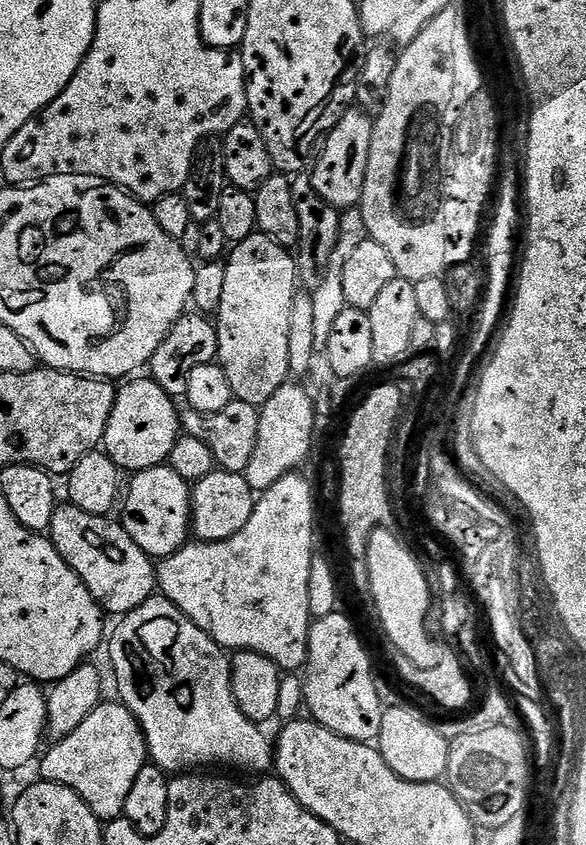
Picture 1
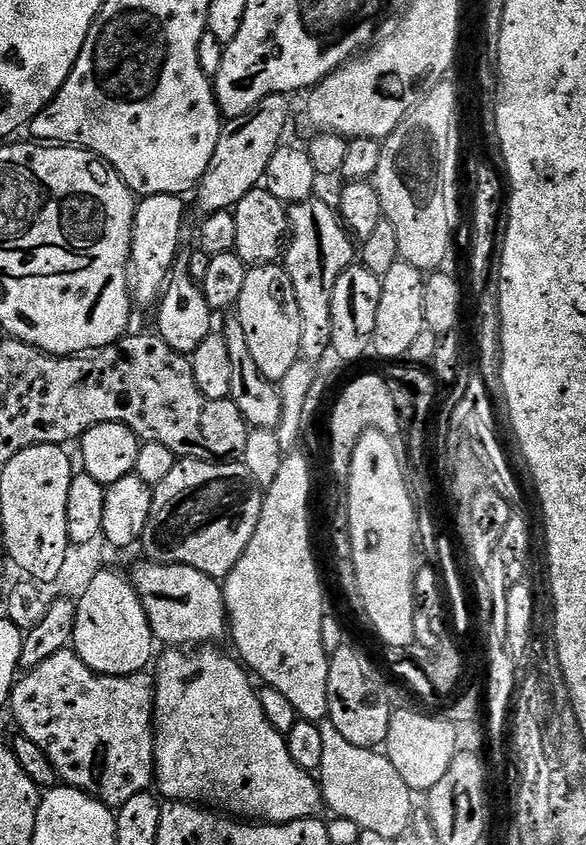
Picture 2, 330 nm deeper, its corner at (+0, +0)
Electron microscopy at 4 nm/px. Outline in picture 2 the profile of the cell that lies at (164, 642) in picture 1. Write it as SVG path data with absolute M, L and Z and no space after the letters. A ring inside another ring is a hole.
M204 646L199 650L168 650L165 656L155 665L154 687L156 689L156 708L152 712L152 727L156 738L156 774L154 777L155 787L160 787L159 795L165 801L183 800L197 806L207 806L212 810L219 810L224 814L231 814L236 818L243 818L248 822L259 822L261 824L289 824L299 820L310 820L317 815L316 812L322 808L320 785L313 773L302 770L294 758L290 758L288 741L285 733L274 730L270 722L266 722L266 714L262 714L262 702L257 685L252 685L249 673L243 663L231 655L223 656L215 652L215 647Z

